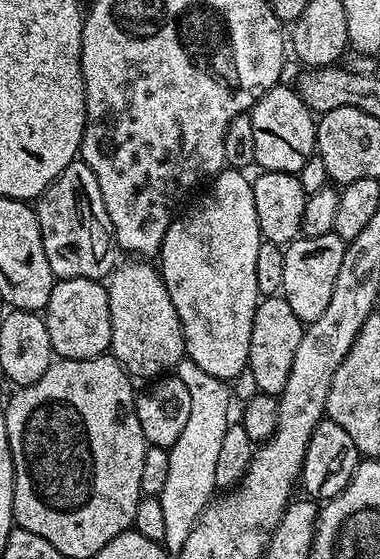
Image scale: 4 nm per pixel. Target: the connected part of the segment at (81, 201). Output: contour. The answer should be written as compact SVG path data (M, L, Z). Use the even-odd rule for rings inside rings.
M73 160L58 174L36 201L35 211L54 277L100 281L112 273L119 260L116 251L109 252L115 237L103 206L103 194L99 194L99 182L84 160Z

